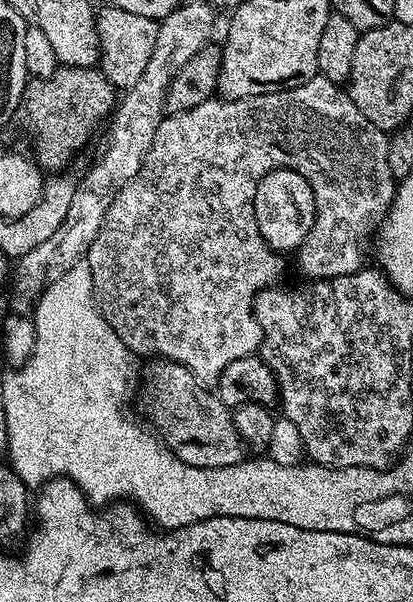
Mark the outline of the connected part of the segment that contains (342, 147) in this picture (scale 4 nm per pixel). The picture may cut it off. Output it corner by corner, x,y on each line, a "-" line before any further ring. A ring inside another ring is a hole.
319,73
311,81
307,81
307,85
299,85
295,89
246,99
227,99
224,100
223,105
213,99
208,99
203,101
203,105
195,105
195,109
166,114
155,132
154,143
142,162
138,175
118,192
114,203
107,211
102,228
99,229
99,237
96,243
91,245
87,256
93,278
93,296
97,299
97,308
101,310
101,316
107,321
107,325
111,325
111,329
115,329
119,341
123,341
123,345
138,356
157,355
153,357
161,361
183,365
202,385
216,384
217,378
223,373
223,369
227,369
227,365
231,365
231,361
239,361
239,357
258,354
261,346
261,326
257,318
253,316
253,300
257,298
260,291
276,284
273,282
281,275
282,256
272,251
263,241
259,233
259,225
255,221
253,198
259,181
267,173
280,167
286,167
307,177
315,193
317,212
303,245
295,252
295,258
297,258
298,265
301,266
302,273
306,275
304,277
306,280
344,279
346,275
358,274
366,266
361,239
367,238
368,235
370,238
371,229
380,224
385,214
389,212
389,206
393,204
392,194
381,195
381,190
391,183
387,161
388,148
389,141
386,132
371,125
371,121
367,121
367,117
363,117
363,113
355,109
355,105
345,91
338,84
324,79
-
261,119
281,119
281,123
293,123
293,127
261,127

